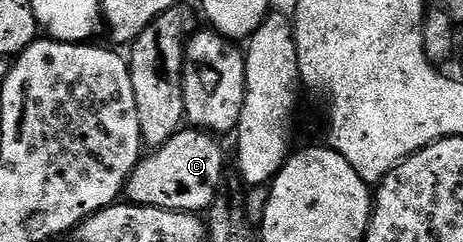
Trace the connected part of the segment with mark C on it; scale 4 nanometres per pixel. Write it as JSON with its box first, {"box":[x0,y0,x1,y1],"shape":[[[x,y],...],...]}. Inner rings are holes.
{"box":[125,127,224,214],"shape":[[[193,127],[179,129],[168,143],[147,152],[139,160],[126,181],[125,196],[135,205],[171,209],[177,213],[201,214],[209,210],[224,185],[222,149],[218,141],[219,138],[209,131]]]}

